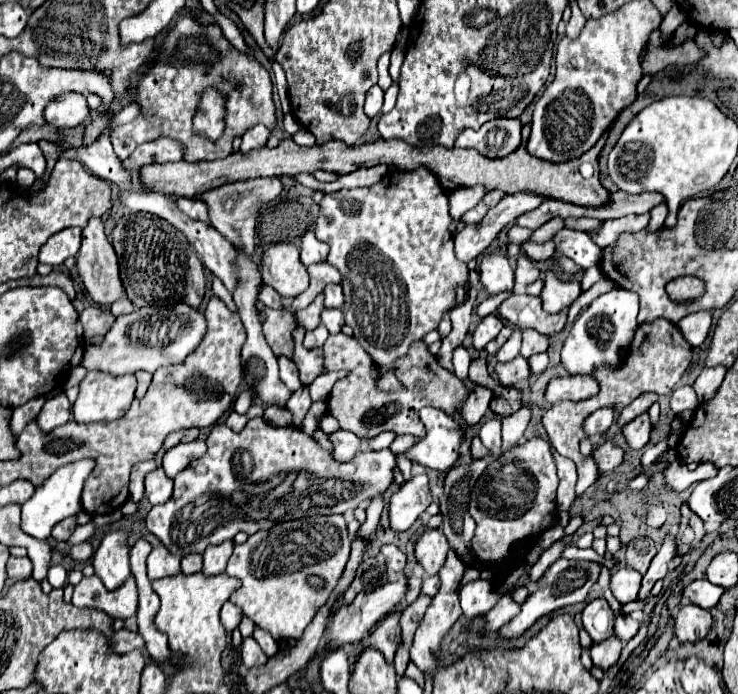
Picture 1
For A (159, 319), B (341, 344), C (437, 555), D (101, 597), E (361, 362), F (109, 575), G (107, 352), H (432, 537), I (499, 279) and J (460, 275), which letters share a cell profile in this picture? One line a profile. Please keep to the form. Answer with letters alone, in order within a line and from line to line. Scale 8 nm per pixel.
A G
B E
C H
D
F
I
J

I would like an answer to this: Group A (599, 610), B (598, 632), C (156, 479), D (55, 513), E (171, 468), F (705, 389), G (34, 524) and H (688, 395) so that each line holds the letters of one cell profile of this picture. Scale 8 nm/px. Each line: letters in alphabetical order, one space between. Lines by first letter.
A B
C
D G
E
F
H

